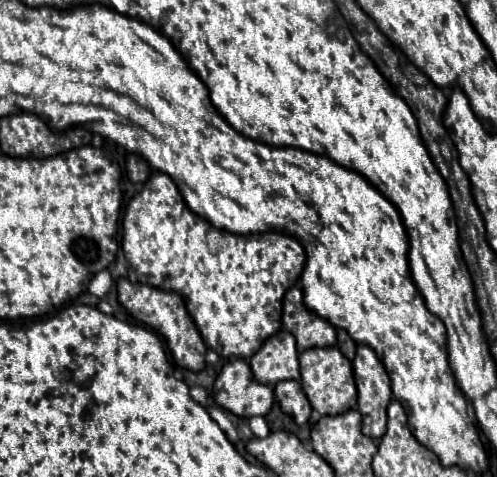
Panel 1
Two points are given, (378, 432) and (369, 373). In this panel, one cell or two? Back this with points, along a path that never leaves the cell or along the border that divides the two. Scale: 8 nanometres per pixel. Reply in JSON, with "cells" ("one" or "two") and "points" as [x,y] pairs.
{"cells":"one","points":[[378,382]]}

